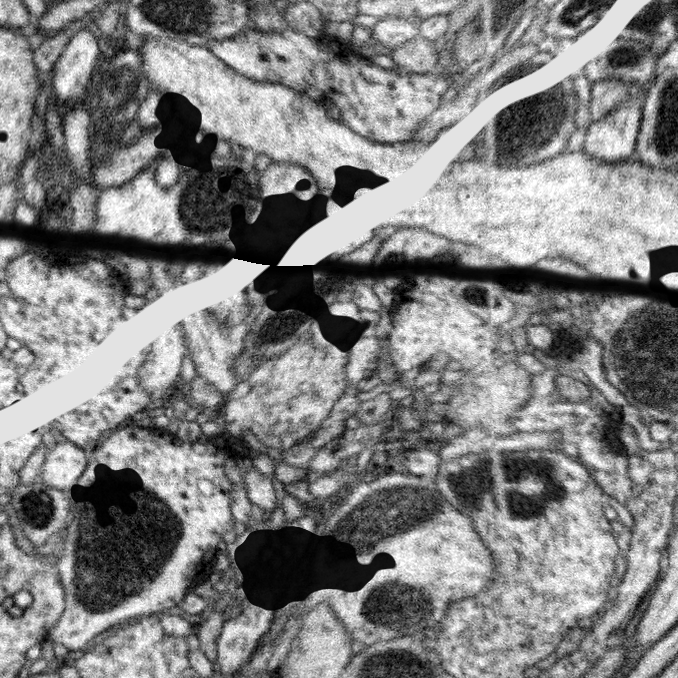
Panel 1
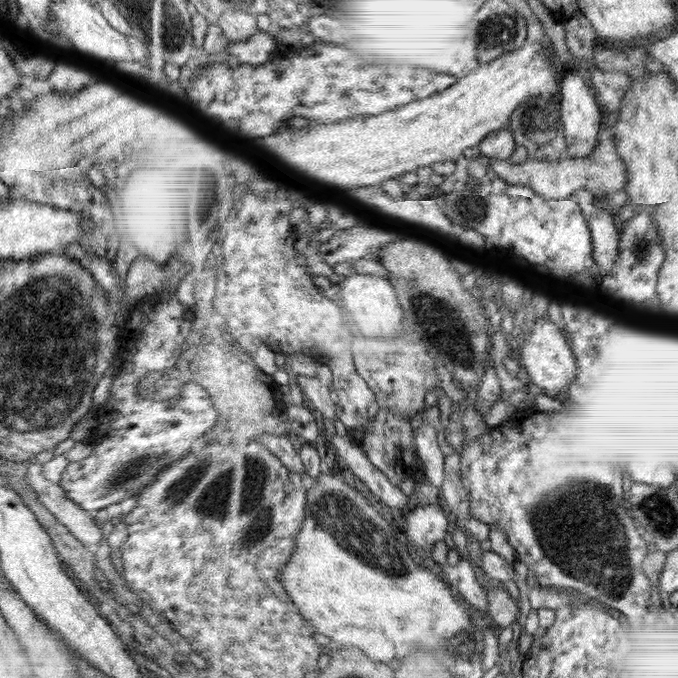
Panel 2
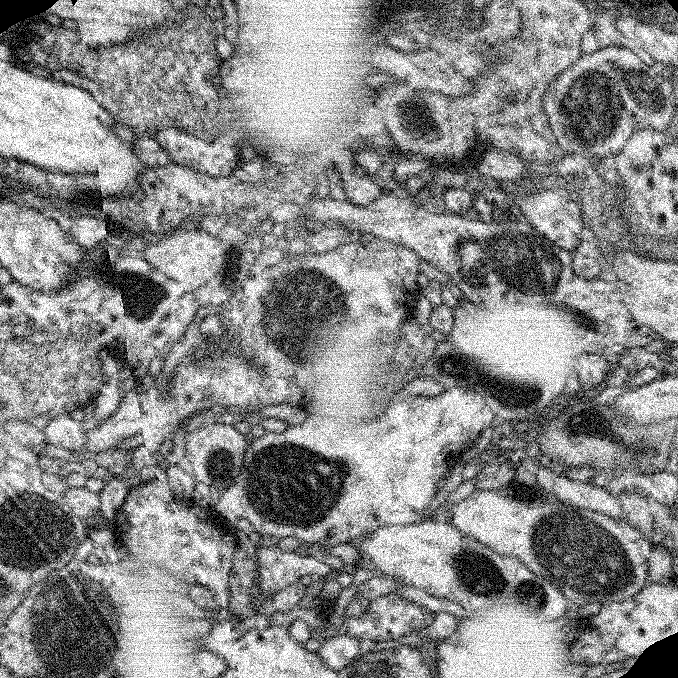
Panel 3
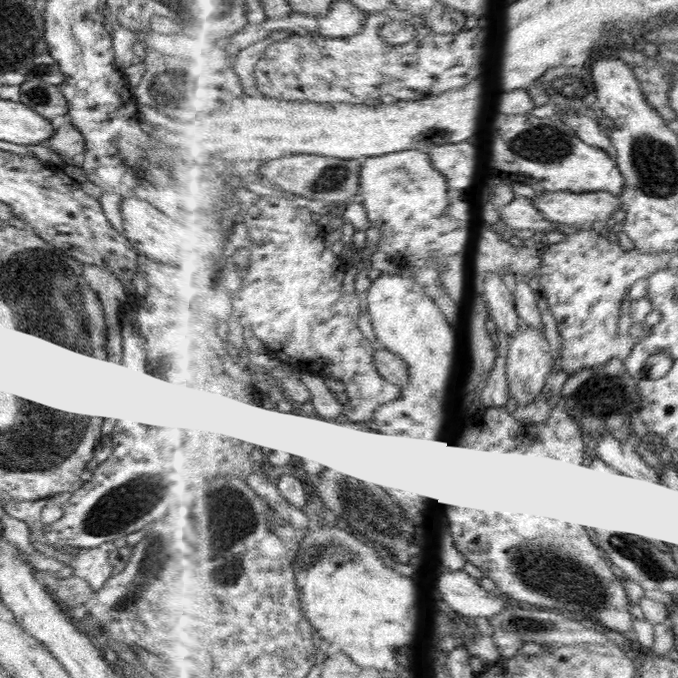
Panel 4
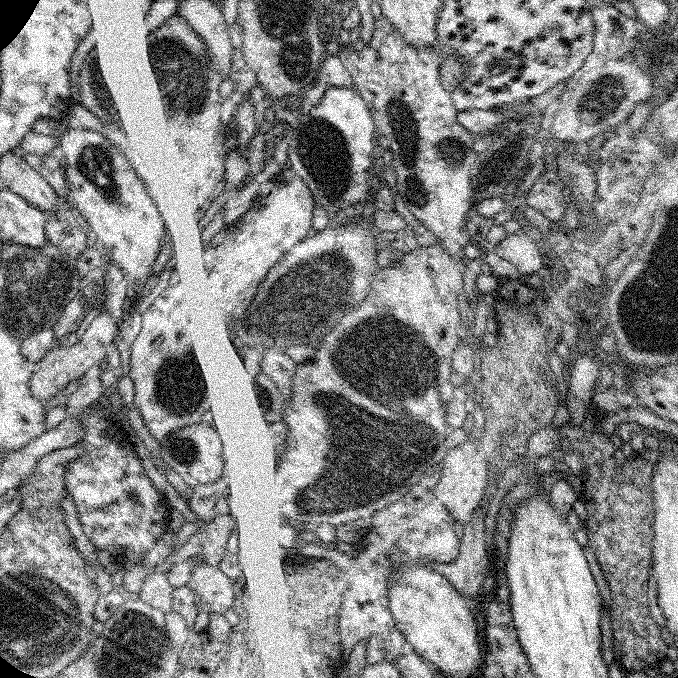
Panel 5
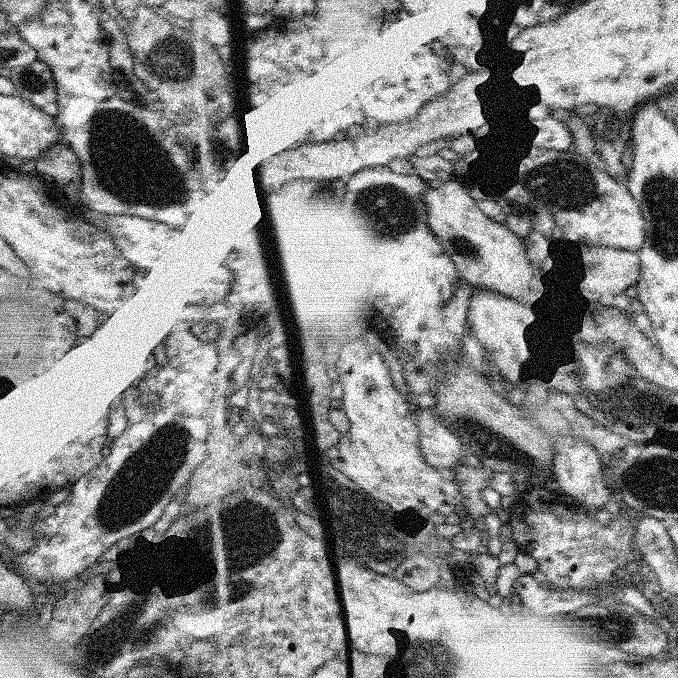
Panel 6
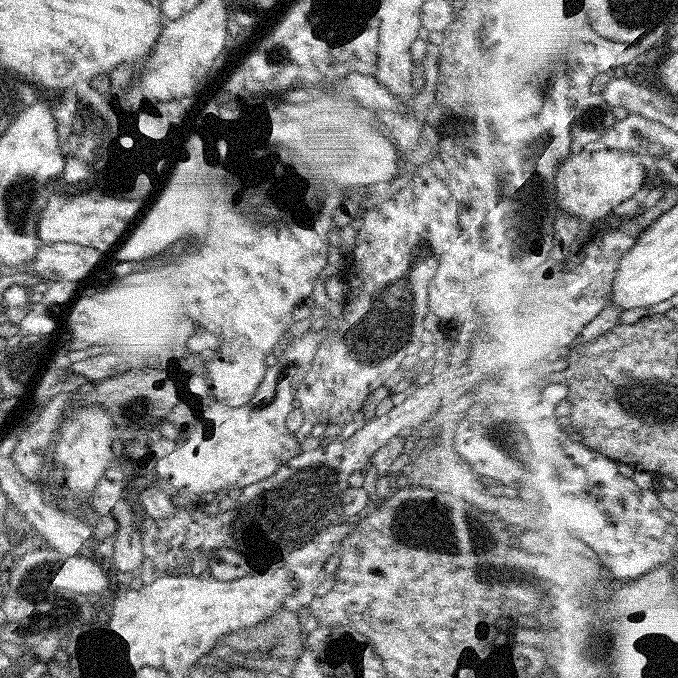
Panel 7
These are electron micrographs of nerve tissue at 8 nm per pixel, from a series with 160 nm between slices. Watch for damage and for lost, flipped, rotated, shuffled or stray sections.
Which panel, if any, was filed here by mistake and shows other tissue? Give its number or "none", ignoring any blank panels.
none

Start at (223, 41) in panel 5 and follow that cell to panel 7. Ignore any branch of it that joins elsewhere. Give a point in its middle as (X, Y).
(98, 367)

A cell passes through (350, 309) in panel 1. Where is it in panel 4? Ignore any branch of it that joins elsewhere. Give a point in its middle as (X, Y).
(429, 425)

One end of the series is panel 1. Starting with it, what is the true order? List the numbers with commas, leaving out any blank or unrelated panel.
1, 2, 4, 6, 7, 3, 5

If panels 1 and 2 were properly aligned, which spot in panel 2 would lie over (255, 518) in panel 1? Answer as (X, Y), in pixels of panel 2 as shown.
(437, 507)

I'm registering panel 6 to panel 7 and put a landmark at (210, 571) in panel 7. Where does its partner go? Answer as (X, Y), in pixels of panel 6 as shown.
(438, 589)

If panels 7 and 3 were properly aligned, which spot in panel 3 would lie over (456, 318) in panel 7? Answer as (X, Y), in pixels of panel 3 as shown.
(226, 258)

